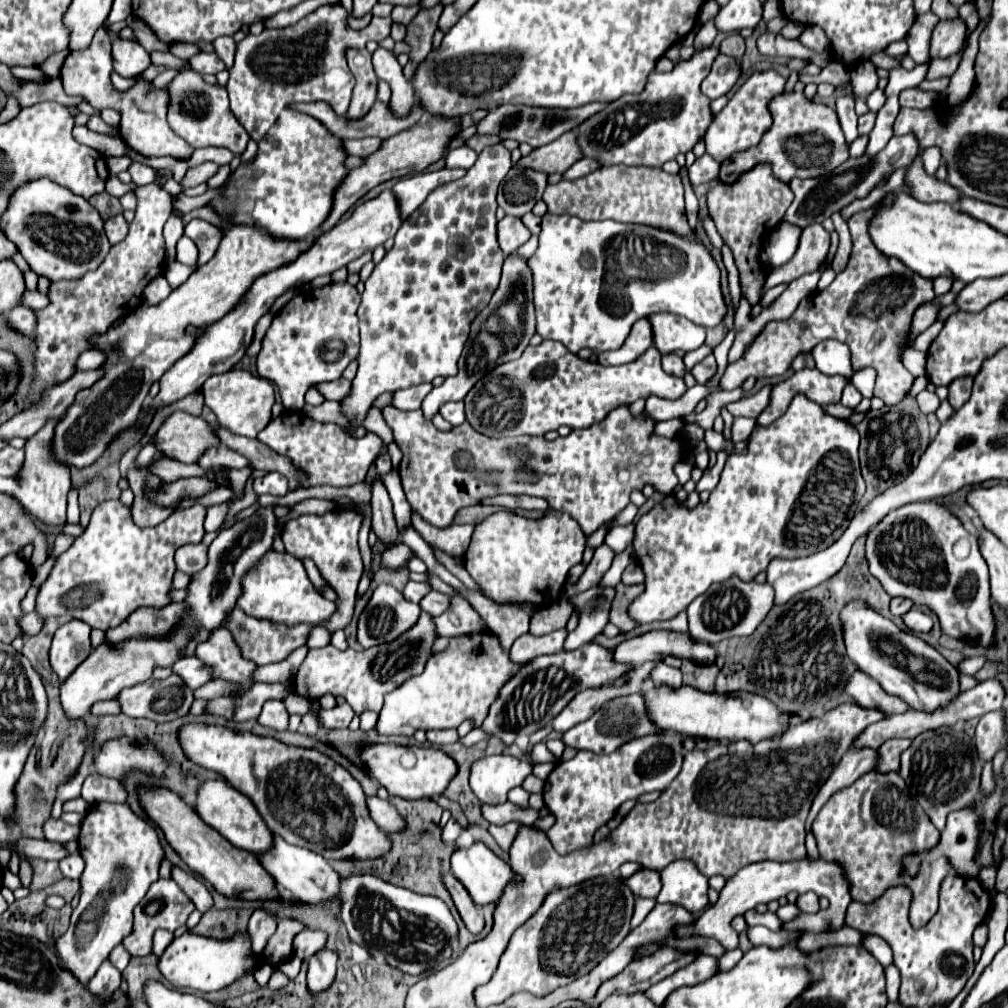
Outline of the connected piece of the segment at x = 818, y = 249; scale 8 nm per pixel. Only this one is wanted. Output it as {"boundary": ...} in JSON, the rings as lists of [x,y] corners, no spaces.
{"boundary":[[[812,224],[804,228],[800,234],[800,246],[796,254],[784,266],[770,270],[764,290],[774,288],[778,284],[790,284],[802,274],[816,272],[828,254],[828,248],[830,248],[830,234],[822,228],[822,224]]]}

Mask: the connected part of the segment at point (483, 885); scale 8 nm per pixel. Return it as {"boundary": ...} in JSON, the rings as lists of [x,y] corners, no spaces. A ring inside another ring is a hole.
{"boundary":[[[476,842],[470,848],[456,848],[450,858],[450,870],[478,906],[496,902],[500,890],[508,884],[508,878],[512,878],[510,866],[482,842]]]}

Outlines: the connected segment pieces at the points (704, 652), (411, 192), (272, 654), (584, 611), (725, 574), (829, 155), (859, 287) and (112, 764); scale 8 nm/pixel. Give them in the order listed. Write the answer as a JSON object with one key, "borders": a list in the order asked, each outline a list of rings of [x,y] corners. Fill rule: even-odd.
{"borders":[[[[652,630],[640,636],[622,640],[614,648],[612,660],[624,662],[624,664],[640,664],[640,662],[648,662],[650,658],[664,660],[668,654],[690,658],[698,664],[716,662],[716,652],[708,644],[694,642],[688,634],[666,632],[666,630]]],[[[442,168],[436,172],[420,172],[420,174],[402,178],[394,186],[394,192],[396,192],[400,208],[402,208],[402,218],[408,218],[426,200],[426,196],[434,188],[438,188],[444,182],[458,180],[464,174],[466,174],[464,168]]],[[[240,608],[232,610],[232,616],[228,616],[228,620],[224,622],[226,630],[230,630],[236,646],[240,648],[240,654],[244,654],[244,658],[252,660],[256,666],[264,666],[264,664],[272,664],[272,662],[282,662],[284,658],[288,658],[288,654],[292,650],[296,650],[298,646],[304,646],[308,636],[310,636],[310,630],[313,625],[311,624],[299,624],[292,628],[289,628],[283,624],[264,622],[264,620],[256,620],[256,618],[250,618],[248,614],[244,614]]],[[[580,592],[572,598],[568,598],[568,602],[572,604],[572,608],[578,612],[578,626],[574,628],[574,632],[568,634],[566,642],[564,642],[564,650],[576,650],[588,642],[592,642],[598,634],[604,632],[608,618],[610,618],[610,610],[608,606],[604,608],[596,608],[590,610],[590,600],[588,600],[590,592]]],[[[798,394],[774,426],[754,428],[744,454],[728,456],[720,482],[706,504],[688,510],[680,506],[676,498],[664,498],[636,522],[634,548],[636,560],[646,574],[646,590],[632,602],[630,616],[640,626],[654,620],[670,620],[686,610],[688,604],[714,582],[722,582],[732,574],[738,574],[742,580],[752,580],[758,572],[766,570],[772,558],[808,556],[836,542],[864,496],[858,444],[860,436],[854,426],[824,414],[816,402],[808,402],[808,398]]],[[[782,92],[768,102],[768,110],[772,114],[772,126],[764,132],[758,146],[736,152],[720,164],[722,182],[732,182],[732,176],[736,178],[758,164],[770,164],[772,174],[784,184],[790,184],[792,178],[820,178],[830,174],[850,158],[850,144],[840,130],[836,110],[828,104],[816,104],[804,92]]],[[[872,208],[852,214],[848,220],[854,242],[848,266],[834,278],[828,288],[806,296],[790,318],[768,322],[762,334],[742,354],[742,358],[728,364],[722,376],[722,390],[740,388],[748,376],[782,376],[798,354],[812,352],[816,344],[832,338],[842,340],[850,348],[854,372],[866,366],[876,370],[876,398],[880,398],[886,406],[902,402],[902,398],[912,388],[914,376],[904,368],[900,352],[904,346],[908,346],[914,310],[934,298],[934,292],[926,290],[926,286],[932,286],[932,280],[926,284],[920,280],[922,276],[910,272],[906,266],[900,266],[900,262],[892,258],[884,258],[884,254],[872,246],[872,240],[868,238],[868,214],[872,214]]],[[[122,736],[106,742],[96,754],[96,770],[108,778],[122,778],[128,770],[138,768],[150,774],[164,774],[164,758],[152,746],[134,746],[134,738]]]]}

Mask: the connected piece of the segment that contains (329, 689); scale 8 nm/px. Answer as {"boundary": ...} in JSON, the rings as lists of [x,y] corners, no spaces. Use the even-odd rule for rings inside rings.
{"boundary":[[[422,612],[416,626],[390,644],[376,646],[372,650],[362,650],[362,652],[354,652],[352,648],[340,652],[332,644],[324,648],[308,650],[298,674],[294,676],[294,692],[310,700],[322,698],[324,694],[344,696],[356,714],[362,714],[366,710],[380,712],[382,698],[388,690],[400,686],[404,678],[410,678],[412,674],[420,674],[426,658],[430,656],[430,648],[434,640],[436,638],[434,638],[432,616]]]}

